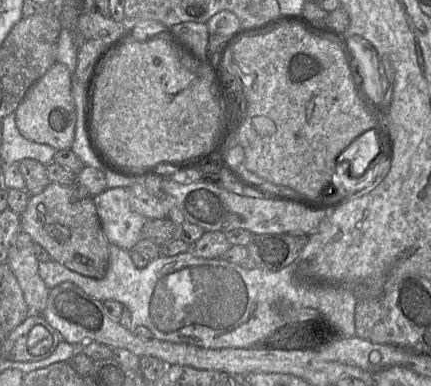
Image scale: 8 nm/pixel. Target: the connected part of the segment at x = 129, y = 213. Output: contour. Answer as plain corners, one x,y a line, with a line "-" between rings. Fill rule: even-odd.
106,189
92,196
103,233
111,245
132,250
142,238
147,218
135,212
129,202
128,189

